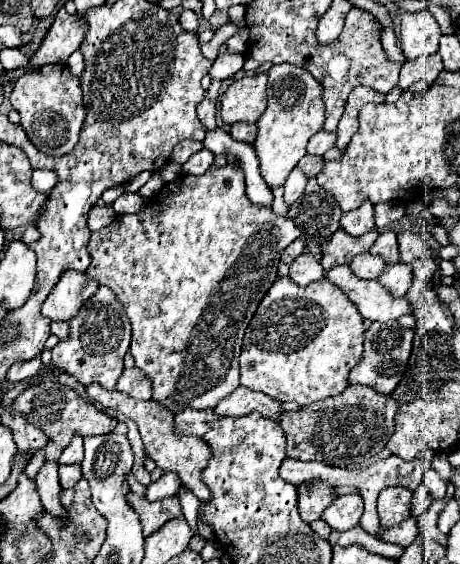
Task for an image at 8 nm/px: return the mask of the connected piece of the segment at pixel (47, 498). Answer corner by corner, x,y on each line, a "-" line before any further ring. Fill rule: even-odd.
44,462
44,466
36,474
36,486
38,486
38,494
40,494
44,510
48,510
54,516
66,518
66,512
60,506
60,498
58,498
62,492
62,486
58,482
58,464
56,462

